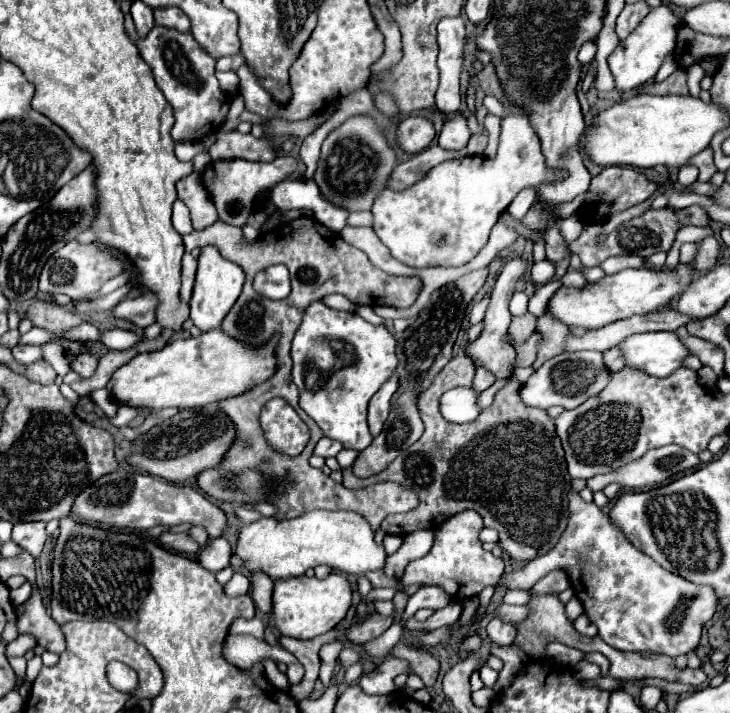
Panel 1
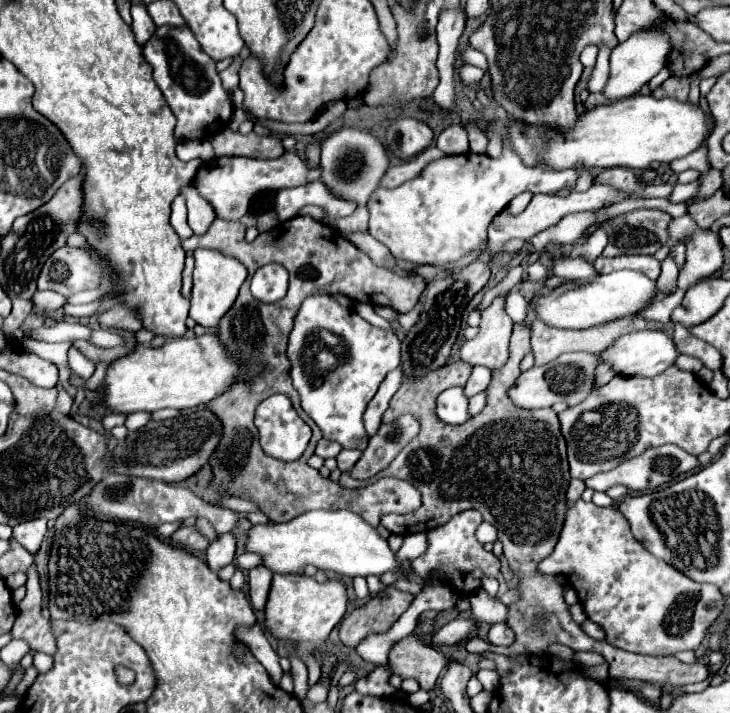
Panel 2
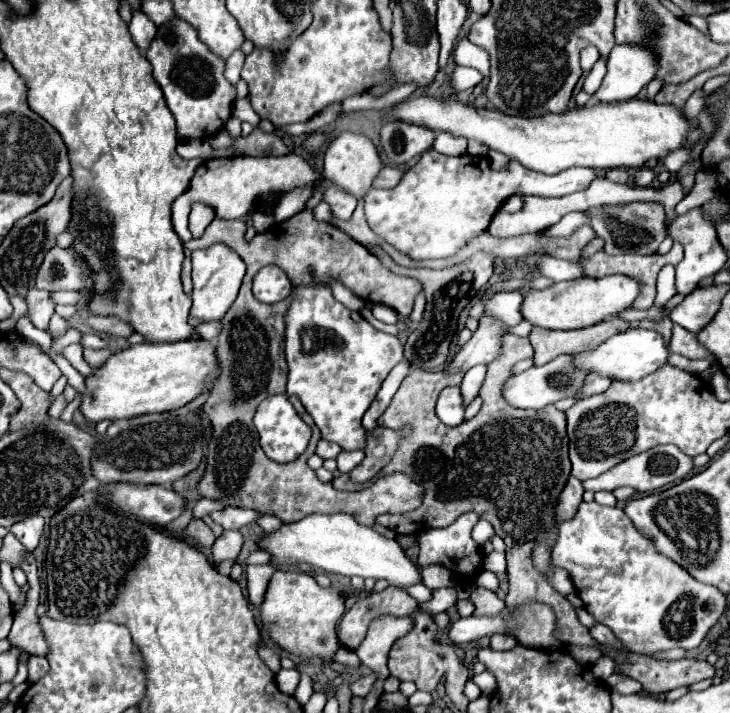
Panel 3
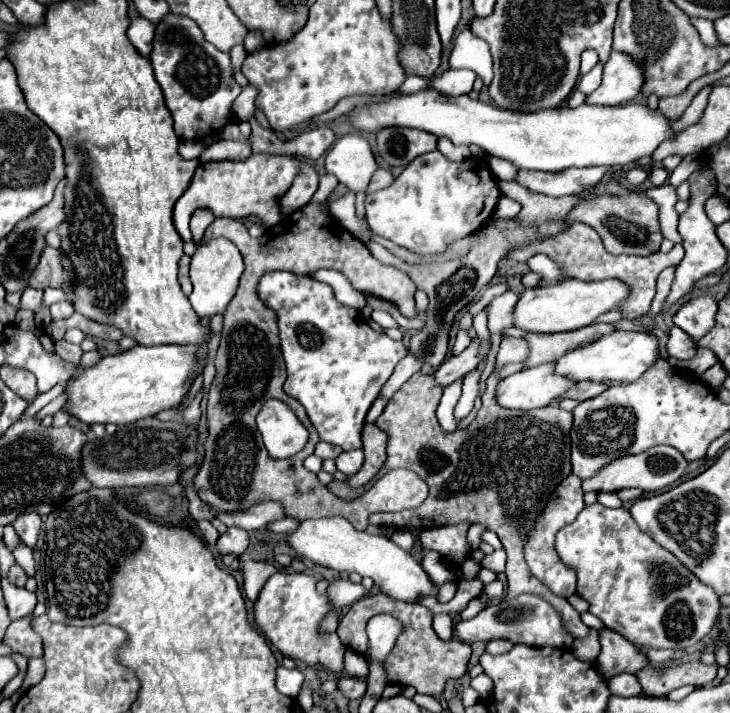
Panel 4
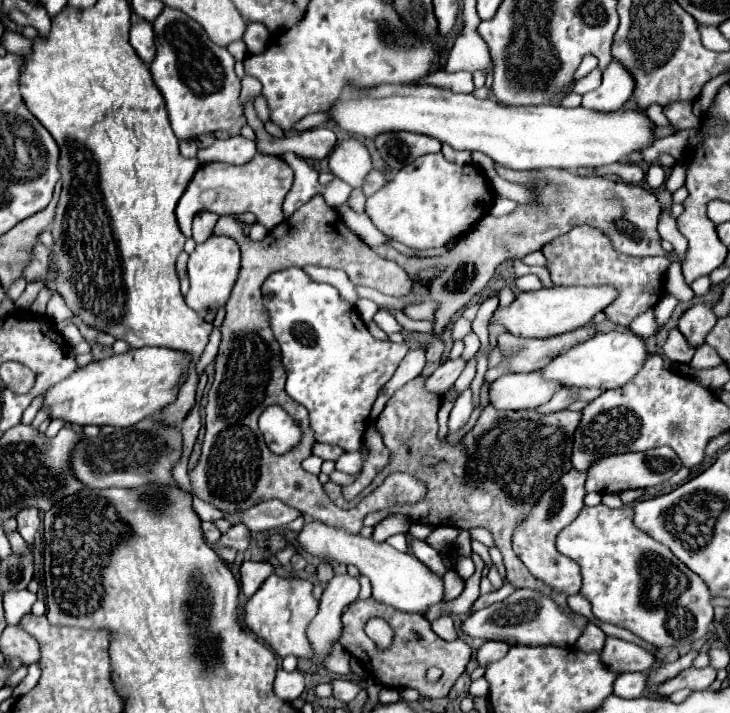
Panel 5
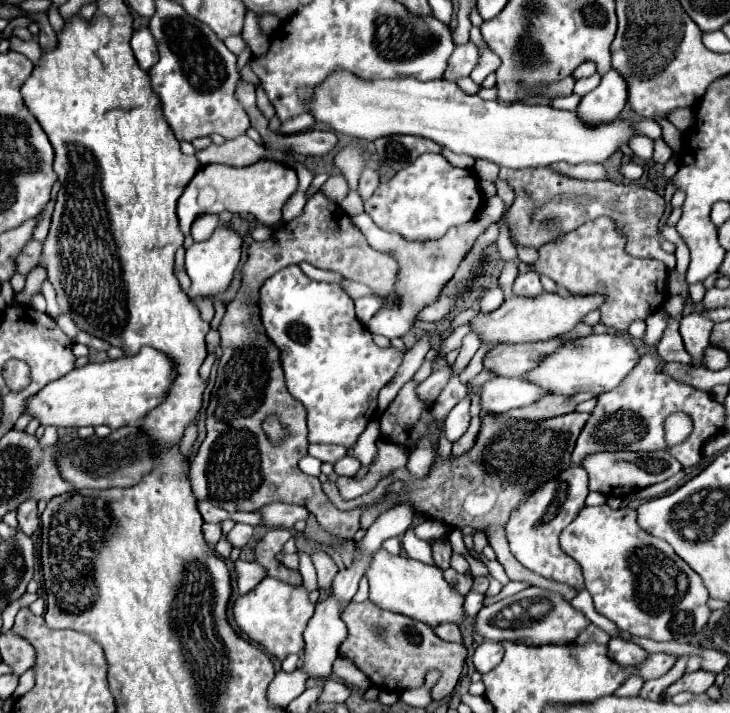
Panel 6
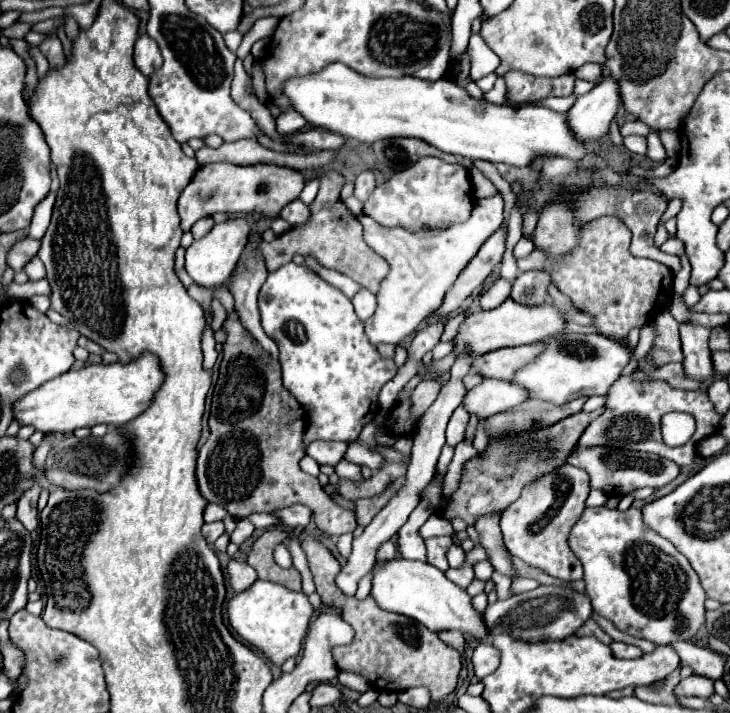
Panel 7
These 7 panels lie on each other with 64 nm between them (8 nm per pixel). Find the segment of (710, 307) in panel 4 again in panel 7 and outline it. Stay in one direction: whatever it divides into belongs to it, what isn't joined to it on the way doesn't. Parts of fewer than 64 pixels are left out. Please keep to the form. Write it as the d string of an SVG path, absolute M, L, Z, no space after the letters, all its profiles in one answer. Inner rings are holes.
M696 322L680 324L680 338L682 338L682 352L684 352L684 370L690 378L708 380L714 374L708 338L712 328L700 326Z

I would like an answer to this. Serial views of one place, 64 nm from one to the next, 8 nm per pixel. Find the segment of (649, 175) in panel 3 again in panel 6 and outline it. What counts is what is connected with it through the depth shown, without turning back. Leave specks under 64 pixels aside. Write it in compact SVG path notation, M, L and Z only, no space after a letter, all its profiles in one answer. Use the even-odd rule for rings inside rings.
M636 162L620 164L620 166L618 166L618 170L620 170L620 174L622 174L622 176L626 176L628 180L640 180L640 178L642 178L642 174L644 174L644 168L642 168L642 166L638 166Z

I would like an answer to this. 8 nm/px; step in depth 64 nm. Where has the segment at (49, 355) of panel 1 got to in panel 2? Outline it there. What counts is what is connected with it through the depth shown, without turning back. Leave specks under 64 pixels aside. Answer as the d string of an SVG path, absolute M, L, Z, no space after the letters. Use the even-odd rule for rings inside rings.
M24 340L22 342L28 350L32 350L34 354L38 354L40 358L52 362L58 370L60 370L60 384L68 380L70 376L70 368L68 368L68 348L70 342L60 342L60 344L44 344L44 342L36 342L36 340Z

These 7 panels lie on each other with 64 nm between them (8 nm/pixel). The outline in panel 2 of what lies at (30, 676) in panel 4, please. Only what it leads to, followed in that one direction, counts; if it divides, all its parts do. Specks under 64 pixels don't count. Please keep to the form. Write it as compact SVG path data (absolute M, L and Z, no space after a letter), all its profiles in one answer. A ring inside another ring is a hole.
M40 652L34 654L34 666L38 668L38 672L46 672L46 670L50 670L52 664L54 664L54 658L52 658L52 656L48 656L48 654L40 654Z

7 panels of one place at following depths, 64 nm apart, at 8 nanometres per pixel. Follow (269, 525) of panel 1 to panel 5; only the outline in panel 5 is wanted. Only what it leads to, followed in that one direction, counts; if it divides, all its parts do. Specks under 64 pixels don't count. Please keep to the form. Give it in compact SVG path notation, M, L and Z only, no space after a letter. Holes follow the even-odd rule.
M306 522L304 528L298 532L296 542L302 550L308 554L328 560L330 564L344 564L344 566L356 566L360 574L368 576L372 582L372 596L388 606L400 608L404 612L420 612L426 614L426 610L434 604L444 600L444 586L442 578L438 578L432 570L428 570L418 558L410 556L408 552L398 552L388 542L376 542L372 538L364 538L360 534L344 532L344 528L334 528L324 522Z

